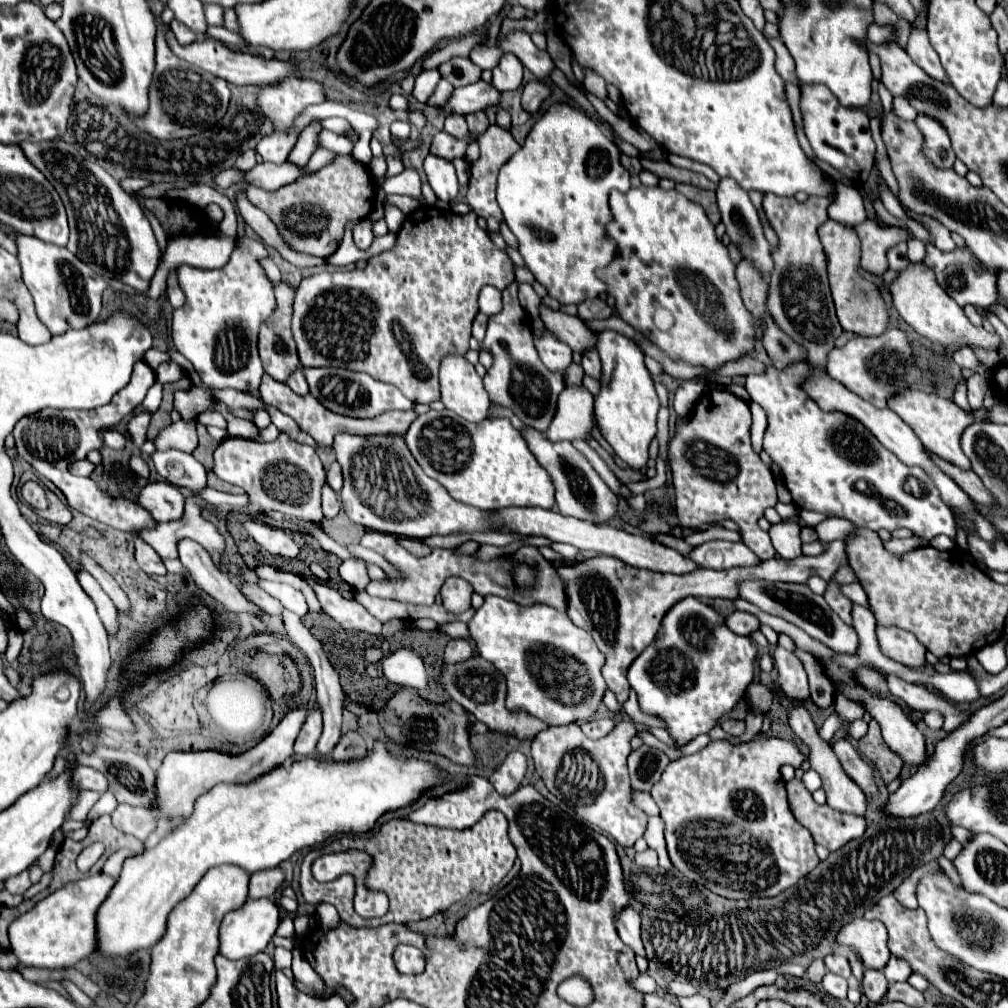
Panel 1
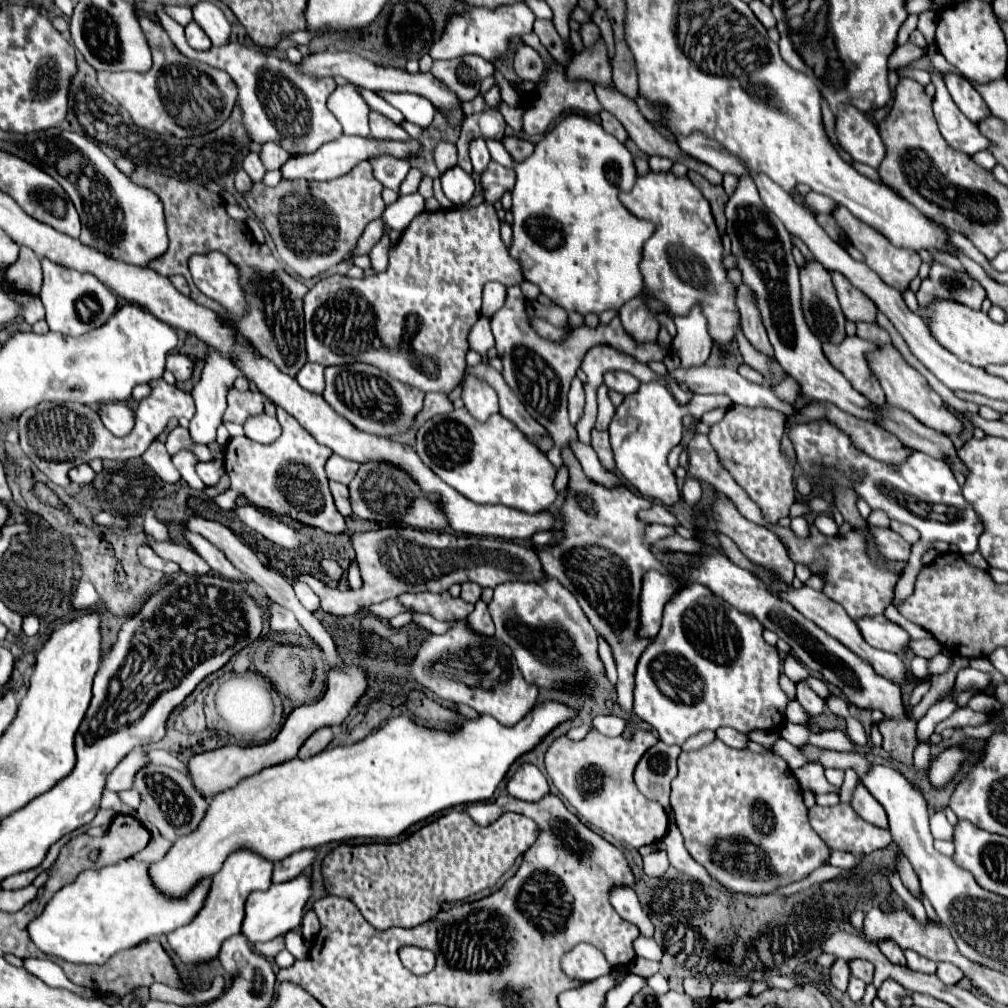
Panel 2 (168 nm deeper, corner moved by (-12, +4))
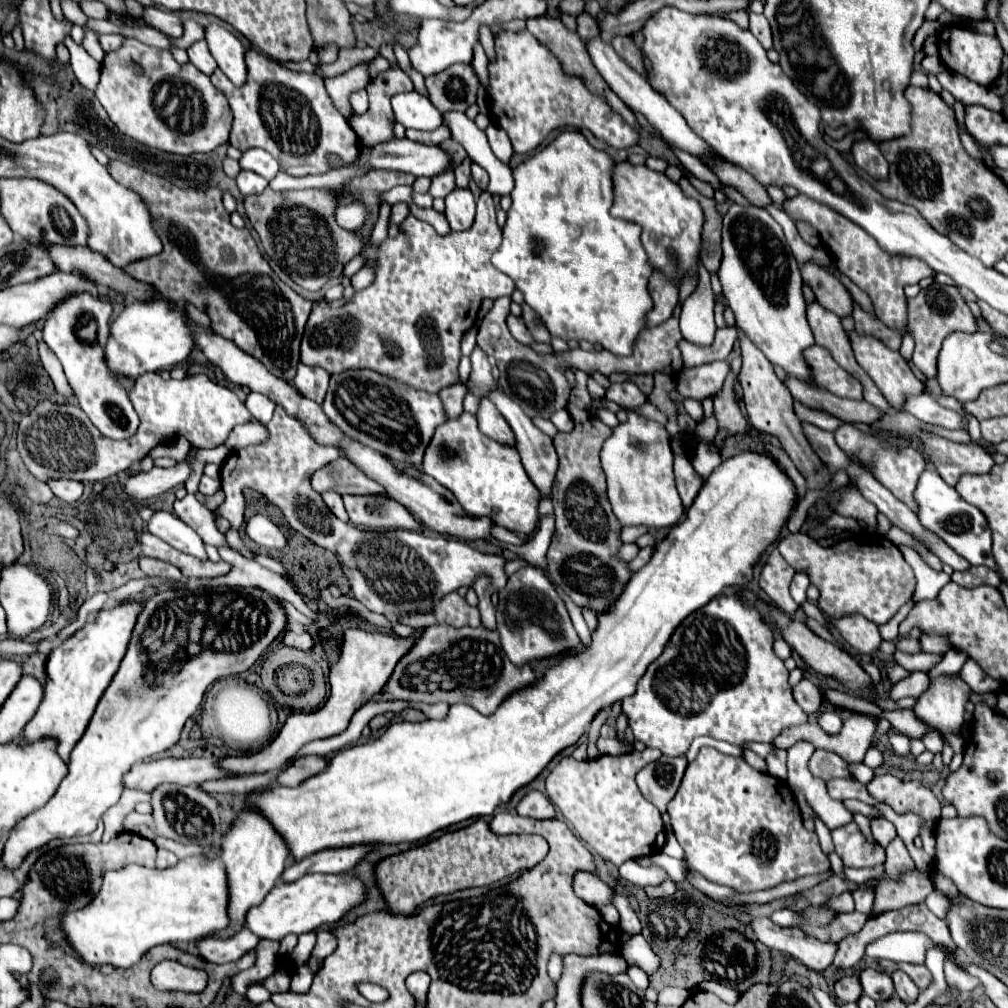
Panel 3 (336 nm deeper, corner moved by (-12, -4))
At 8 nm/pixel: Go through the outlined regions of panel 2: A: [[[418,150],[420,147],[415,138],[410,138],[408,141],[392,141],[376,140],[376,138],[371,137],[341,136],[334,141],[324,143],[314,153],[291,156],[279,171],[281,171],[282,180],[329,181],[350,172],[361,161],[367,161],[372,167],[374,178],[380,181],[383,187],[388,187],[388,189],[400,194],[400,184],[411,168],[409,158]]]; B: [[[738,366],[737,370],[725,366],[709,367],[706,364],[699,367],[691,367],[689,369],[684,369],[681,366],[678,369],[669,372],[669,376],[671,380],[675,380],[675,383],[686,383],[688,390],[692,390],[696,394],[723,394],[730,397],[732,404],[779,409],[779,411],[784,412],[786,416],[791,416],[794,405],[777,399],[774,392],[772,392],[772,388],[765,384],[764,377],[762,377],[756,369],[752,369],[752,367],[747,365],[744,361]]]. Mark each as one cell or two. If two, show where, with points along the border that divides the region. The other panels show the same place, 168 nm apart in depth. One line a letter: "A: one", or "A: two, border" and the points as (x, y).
A: two, border (366, 160), (372, 156), (387, 153), (408, 160)
B: two, border (736, 370), (751, 382), (764, 383)

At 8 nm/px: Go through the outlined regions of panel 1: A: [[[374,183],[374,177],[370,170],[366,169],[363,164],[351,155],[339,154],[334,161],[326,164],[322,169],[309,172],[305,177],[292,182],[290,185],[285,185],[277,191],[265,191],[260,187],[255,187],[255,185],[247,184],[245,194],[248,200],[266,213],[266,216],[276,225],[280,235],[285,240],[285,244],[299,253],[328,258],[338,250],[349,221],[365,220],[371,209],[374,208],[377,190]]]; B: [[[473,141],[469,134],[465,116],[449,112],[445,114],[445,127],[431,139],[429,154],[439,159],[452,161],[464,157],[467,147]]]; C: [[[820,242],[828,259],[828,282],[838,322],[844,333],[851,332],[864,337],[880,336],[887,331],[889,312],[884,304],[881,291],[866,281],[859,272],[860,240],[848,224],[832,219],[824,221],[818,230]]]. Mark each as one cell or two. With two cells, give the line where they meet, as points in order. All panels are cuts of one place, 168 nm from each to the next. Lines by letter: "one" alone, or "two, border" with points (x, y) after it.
A: one
B: two, border (443, 131), (445, 130), (459, 139), (466, 138), (469, 134)
C: one

